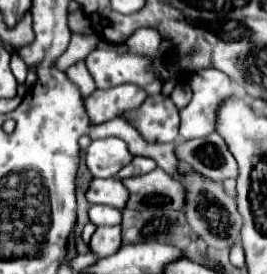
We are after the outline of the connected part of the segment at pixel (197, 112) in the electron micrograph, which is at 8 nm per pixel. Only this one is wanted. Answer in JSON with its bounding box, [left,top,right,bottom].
[180,67,232,139]

